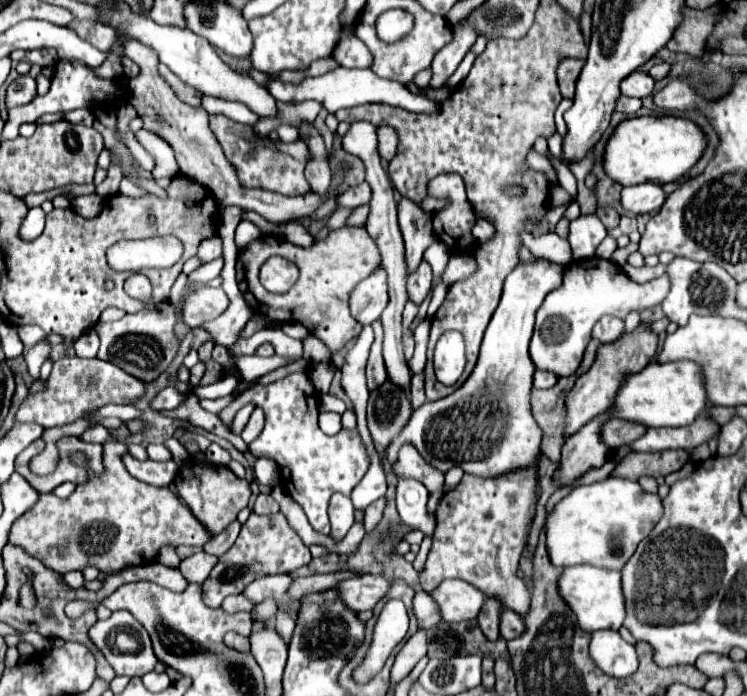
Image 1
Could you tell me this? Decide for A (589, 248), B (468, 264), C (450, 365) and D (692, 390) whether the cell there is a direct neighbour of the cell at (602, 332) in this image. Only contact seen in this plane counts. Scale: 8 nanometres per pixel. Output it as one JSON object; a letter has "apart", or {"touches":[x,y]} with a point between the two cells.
{"A":"apart","B":"apart","C":"apart","D":"apart"}

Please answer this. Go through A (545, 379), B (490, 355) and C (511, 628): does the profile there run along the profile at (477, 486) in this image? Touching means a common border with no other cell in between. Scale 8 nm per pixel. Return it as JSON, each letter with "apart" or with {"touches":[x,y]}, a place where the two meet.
{"A":"apart","B":{"touches":[500,475]},"C":{"touches":[514,612]}}

